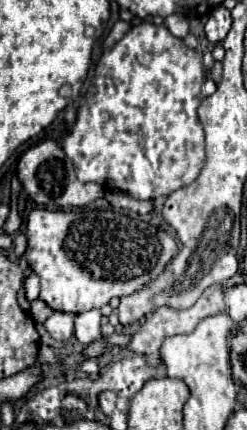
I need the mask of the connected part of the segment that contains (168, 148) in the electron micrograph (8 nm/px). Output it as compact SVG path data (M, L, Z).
M147 21L131 27L113 49L105 51L95 69L95 87L89 87L87 101L79 109L71 133L63 139L63 151L73 161L77 179L99 183L109 191L129 193L141 201L167 197L189 185L205 161L205 137L197 121L197 107L203 101L201 85L207 79L201 57L199 51L185 47L183 39L173 37L163 25Z

